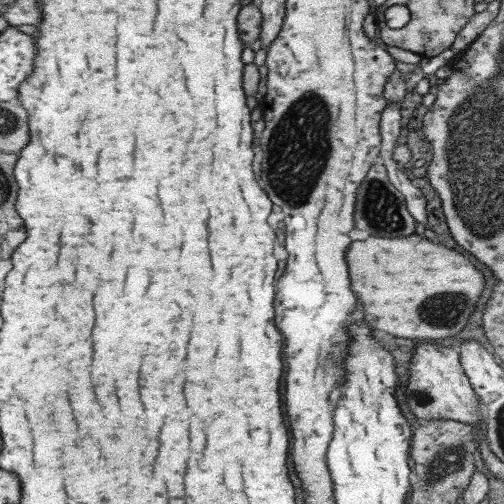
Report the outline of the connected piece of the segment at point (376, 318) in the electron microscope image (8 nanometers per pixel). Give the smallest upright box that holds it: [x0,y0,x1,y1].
[347,235,488,340]

